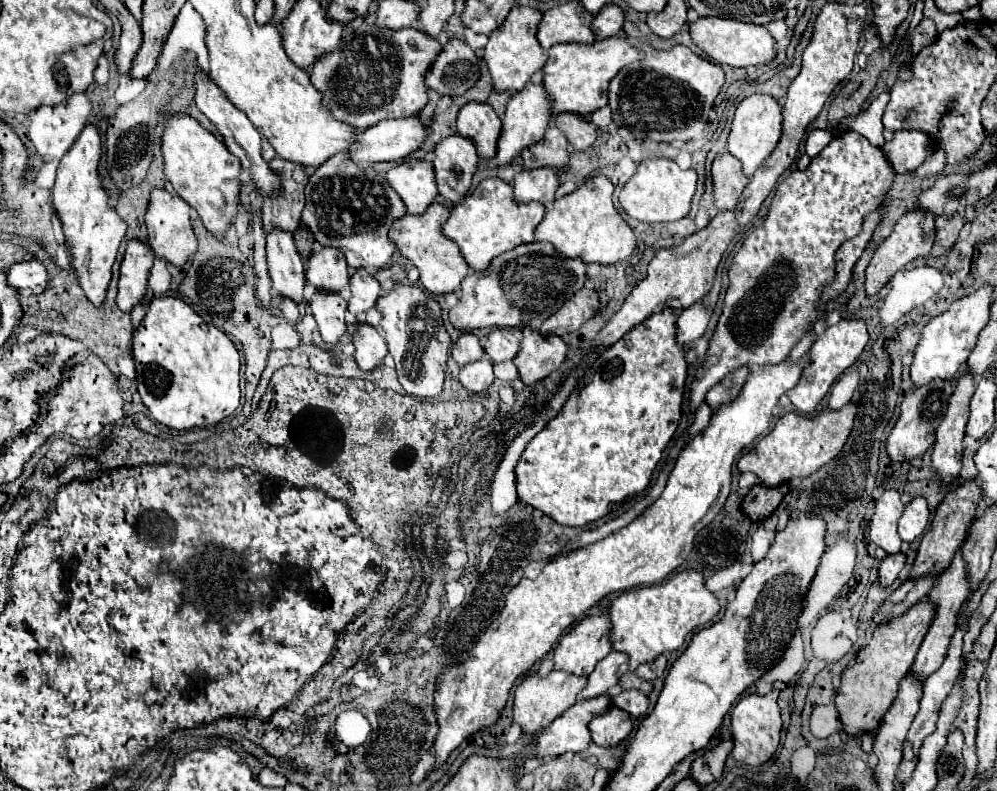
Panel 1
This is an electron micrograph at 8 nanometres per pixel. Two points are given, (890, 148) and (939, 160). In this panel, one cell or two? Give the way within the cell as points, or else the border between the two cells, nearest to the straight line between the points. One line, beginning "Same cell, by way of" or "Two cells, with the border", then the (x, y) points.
Two cells, with the border (910, 172), (917, 169), (917, 167), (920, 167), (923, 164), (923, 161), (925, 161), (925, 159), (932, 153), (933, 149)

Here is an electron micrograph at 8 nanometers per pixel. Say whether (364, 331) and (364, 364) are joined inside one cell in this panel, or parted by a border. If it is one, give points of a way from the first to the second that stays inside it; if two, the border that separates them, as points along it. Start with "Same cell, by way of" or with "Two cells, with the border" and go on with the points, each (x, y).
Same cell, by way of (366, 347)

